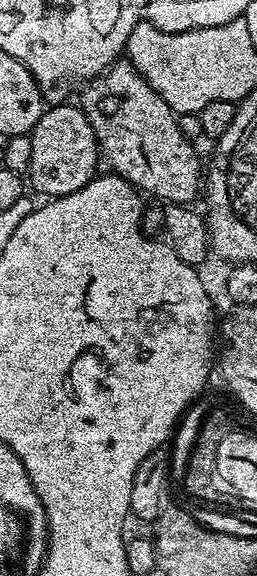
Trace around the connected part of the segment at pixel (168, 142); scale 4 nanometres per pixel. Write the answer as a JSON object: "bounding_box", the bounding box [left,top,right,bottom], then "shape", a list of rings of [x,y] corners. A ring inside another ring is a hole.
{"bounding_box":[79,60,203,203],"shape":[[[118,60],[92,82],[82,85],[79,105],[87,116],[97,137],[100,153],[109,161],[108,169],[120,178],[126,178],[138,191],[162,198],[162,203],[192,203],[197,189],[203,186],[203,162],[197,159],[197,150],[190,139],[183,136],[177,123],[178,115],[159,95],[147,94],[133,63]]]}

